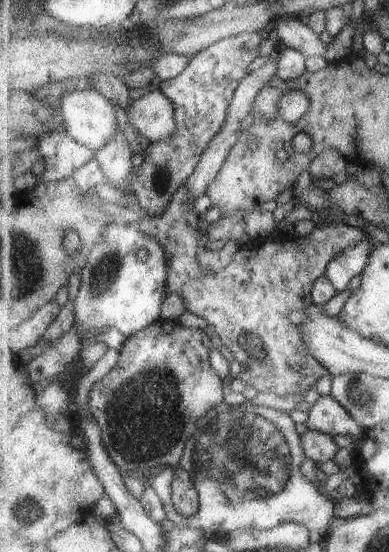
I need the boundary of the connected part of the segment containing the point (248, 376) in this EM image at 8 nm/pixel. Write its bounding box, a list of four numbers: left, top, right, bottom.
[137,59,369,396]

